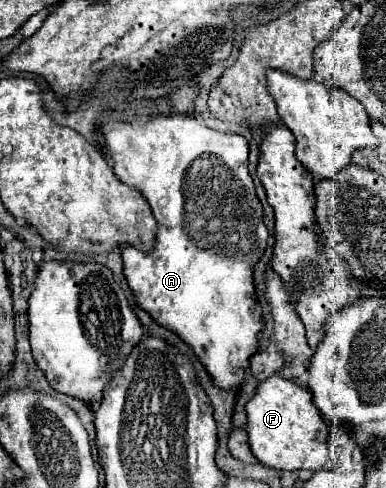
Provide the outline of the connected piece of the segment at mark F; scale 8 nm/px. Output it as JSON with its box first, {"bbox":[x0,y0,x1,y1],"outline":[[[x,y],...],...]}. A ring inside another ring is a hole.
{"bbox":[245,377,331,469],"outline":[[[271,377],[259,383],[255,395],[245,405],[247,411],[247,433],[251,453],[259,463],[273,469],[331,469],[329,457],[329,435],[331,427],[313,405],[311,391],[299,387],[291,379]]]}

